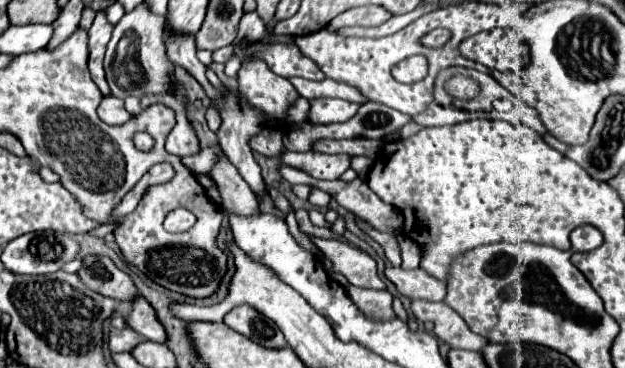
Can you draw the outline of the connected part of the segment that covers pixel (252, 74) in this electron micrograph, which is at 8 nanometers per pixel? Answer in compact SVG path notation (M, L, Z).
M247 61L243 63L239 75L239 91L247 97L247 101L265 111L265 125L273 128L271 119L285 119L287 107L299 97L293 85L285 79L275 75L267 63L263 61Z

